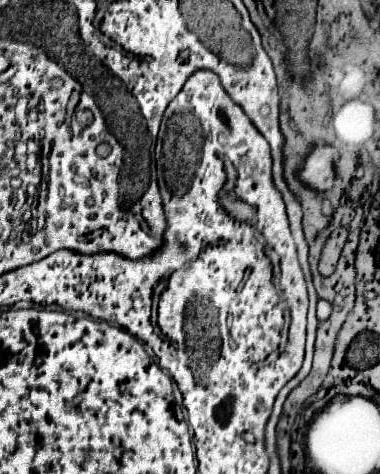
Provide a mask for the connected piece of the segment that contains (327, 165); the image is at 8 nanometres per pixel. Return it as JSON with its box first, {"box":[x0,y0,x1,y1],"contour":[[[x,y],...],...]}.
{"box":[300,146,334,192],"contour":[[[330,146],[314,148],[306,160],[306,168],[302,170],[300,178],[318,192],[328,190],[334,178],[334,150]]]}

